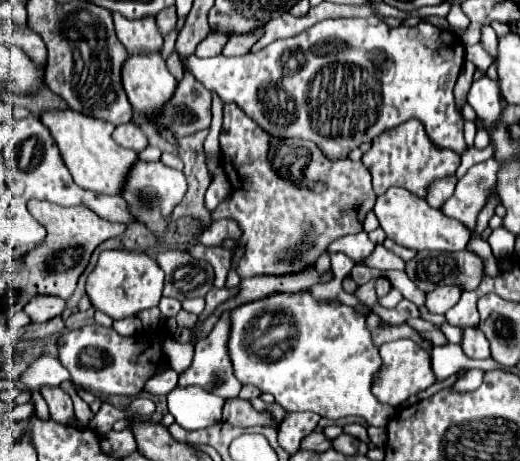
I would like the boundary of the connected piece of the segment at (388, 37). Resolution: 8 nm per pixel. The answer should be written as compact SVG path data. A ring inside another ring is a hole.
M371 16L321 20L295 38L271 42L257 54L245 54L239 58L227 58L223 54L215 58L189 56L183 60L183 64L197 80L201 80L205 88L213 90L225 104L229 102L239 104L239 108L243 108L243 112L249 118L253 118L267 134L277 138L313 140L323 150L325 156L337 160L347 158L353 148L359 148L363 142L371 142L375 136L411 118L417 118L421 124L425 124L425 132L437 148L449 148L461 154L467 148L467 144L463 140L463 118L459 112L455 112L453 102L453 86L461 72L461 60L465 62L465 46L453 32L439 30L427 22L421 22L413 28L411 26L393 28L385 24L381 18Z

